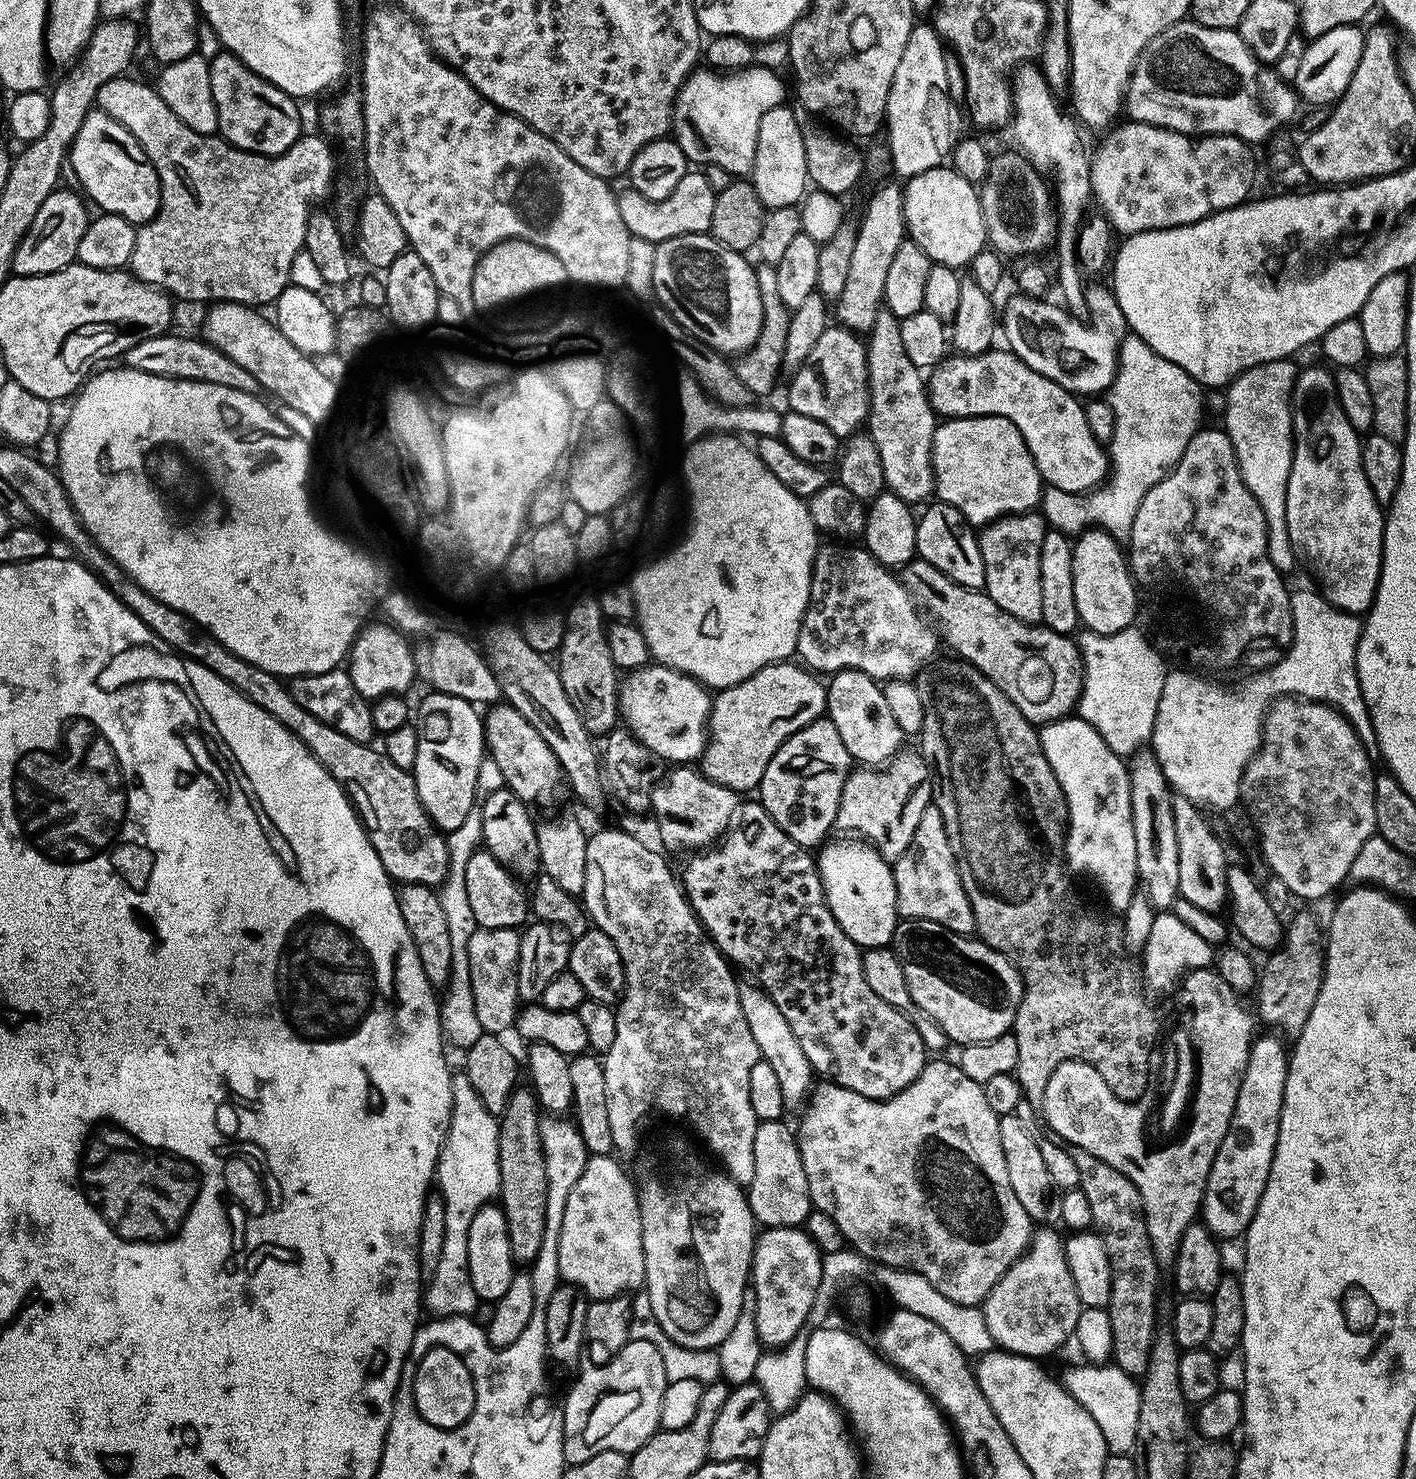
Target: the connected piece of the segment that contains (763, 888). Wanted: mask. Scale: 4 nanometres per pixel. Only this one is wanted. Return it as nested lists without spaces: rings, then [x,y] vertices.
[[[755,799],[737,803],[734,814],[728,823],[728,830],[724,833],[718,846],[709,847],[707,850],[697,851],[684,864],[684,876],[682,875],[682,887],[685,896],[688,897],[688,904],[694,910],[694,914],[700,919],[700,925],[708,933],[708,939],[716,945],[717,950],[723,954],[724,959],[731,962],[737,969],[749,972],[751,979],[759,987],[767,992],[768,997],[782,1010],[782,1018],[790,1022],[790,1030],[794,1032],[794,1038],[798,1040],[798,1046],[802,1046],[802,1054],[810,1062],[813,1073],[825,1081],[842,1086],[846,1090],[854,1090],[854,1094],[862,1094],[871,1100],[888,1100],[894,1094],[898,1094],[910,1082],[918,1078],[918,1074],[923,1070],[926,1063],[926,1049],[922,1038],[918,1034],[915,1023],[907,1020],[905,1013],[901,1009],[890,1006],[870,990],[864,977],[864,959],[860,945],[853,940],[838,926],[832,911],[824,902],[824,888],[820,885],[817,865],[814,863],[807,851],[795,844],[792,839],[785,834],[781,828],[770,818],[770,814],[764,805]]]

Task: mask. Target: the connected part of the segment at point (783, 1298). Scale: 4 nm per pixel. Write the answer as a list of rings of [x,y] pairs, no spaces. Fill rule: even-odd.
[[[803,1227],[764,1228],[757,1235],[752,1246],[750,1315],[765,1349],[782,1348],[802,1331],[820,1296],[822,1276],[823,1255]]]

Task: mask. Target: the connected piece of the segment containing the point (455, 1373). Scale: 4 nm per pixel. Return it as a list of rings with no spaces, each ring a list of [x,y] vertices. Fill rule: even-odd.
[[[430,1346],[419,1356],[412,1356],[410,1364],[417,1368],[410,1394],[416,1411],[424,1420],[440,1429],[457,1428],[468,1420],[473,1412],[474,1374],[471,1367],[464,1362],[461,1353],[449,1350],[447,1347]]]

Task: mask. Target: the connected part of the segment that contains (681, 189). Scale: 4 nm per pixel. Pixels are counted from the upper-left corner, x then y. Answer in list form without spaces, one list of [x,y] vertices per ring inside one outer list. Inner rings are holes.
[[[689,170],[682,178],[682,182],[674,186],[672,193],[661,200],[651,200],[635,190],[627,191],[624,193],[621,191],[616,202],[618,214],[622,214],[622,222],[629,237],[646,238],[651,244],[657,245],[675,236],[707,233],[711,229],[717,193],[710,186],[710,182],[706,182],[703,171]]]

